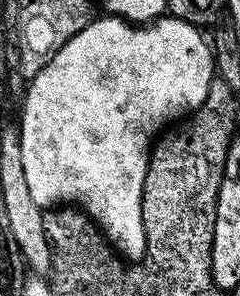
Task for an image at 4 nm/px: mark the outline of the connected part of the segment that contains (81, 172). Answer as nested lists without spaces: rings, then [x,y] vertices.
[[[160,17],[148,25],[134,25],[122,18],[104,18],[94,18],[93,22],[87,25],[87,29],[75,33],[75,37],[71,37],[71,41],[67,41],[67,45],[63,45],[63,49],[59,49],[59,53],[51,57],[51,61],[40,71],[37,78],[28,84],[21,107],[25,108],[21,111],[21,123],[19,122],[23,169],[27,173],[27,186],[35,205],[43,209],[52,209],[58,205],[76,205],[101,228],[118,255],[129,261],[140,261],[145,258],[145,222],[141,212],[145,197],[145,174],[149,168],[149,152],[166,125],[176,124],[182,117],[199,110],[205,103],[207,89],[215,78],[213,49],[206,36],[205,39],[201,36],[204,34],[198,28],[182,19]]]

